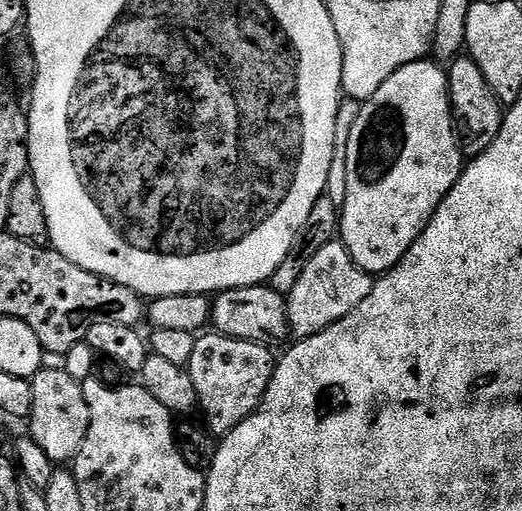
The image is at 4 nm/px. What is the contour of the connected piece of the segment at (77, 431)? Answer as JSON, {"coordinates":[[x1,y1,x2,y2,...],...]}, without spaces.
{"coordinates":[[42,367,41,371,29,380,31,390,31,406,27,417,28,435,47,454,54,465,61,466,72,461,77,455,79,446,89,425,87,398,83,398,83,390,79,380,69,372,60,372,57,368]]}

